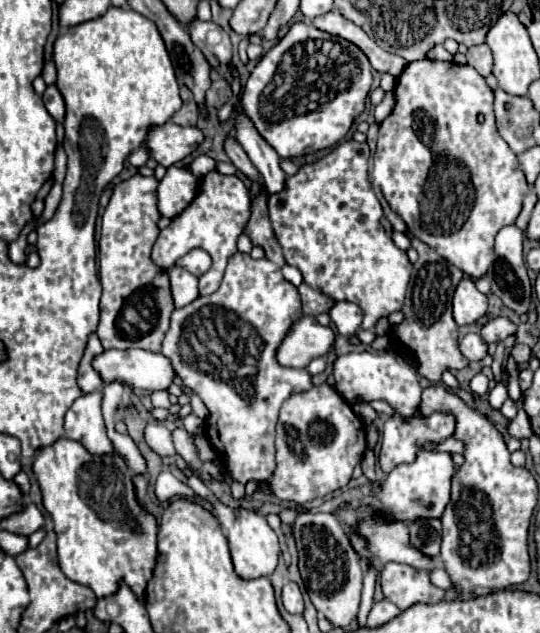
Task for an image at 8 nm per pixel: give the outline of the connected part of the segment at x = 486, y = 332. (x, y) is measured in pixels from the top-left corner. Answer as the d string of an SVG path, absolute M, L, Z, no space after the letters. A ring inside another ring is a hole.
M495 317L493 321L489 321L483 329L481 329L481 339L485 341L485 343L497 343L497 341L503 341L505 337L509 337L509 335L513 335L517 331L517 327L509 321L509 319L505 319L505 317Z

